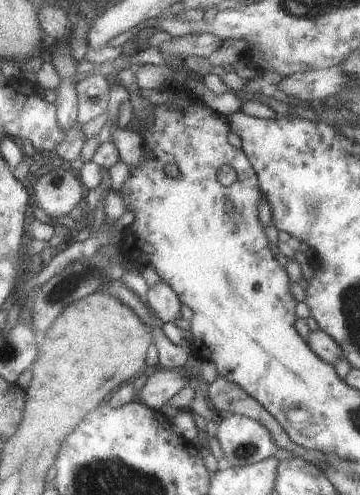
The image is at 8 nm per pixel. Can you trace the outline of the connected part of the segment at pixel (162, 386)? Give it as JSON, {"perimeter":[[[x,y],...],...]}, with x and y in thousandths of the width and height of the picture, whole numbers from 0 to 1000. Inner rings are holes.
{"perimeter":[[[461,745],[422,749],[403,778],[383,790],[383,814],[417,826],[444,828],[494,790],[511,788],[519,774],[519,749],[511,745]]]}

